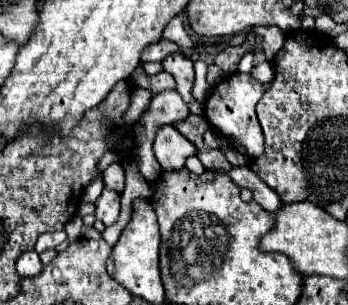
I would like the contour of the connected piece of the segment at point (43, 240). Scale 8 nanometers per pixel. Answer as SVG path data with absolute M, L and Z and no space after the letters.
M66 231L40 235L40 237L38 237L38 243L36 243L36 251L42 253L42 251L46 251L46 249L54 249L54 247L58 247L62 241L66 241Z

